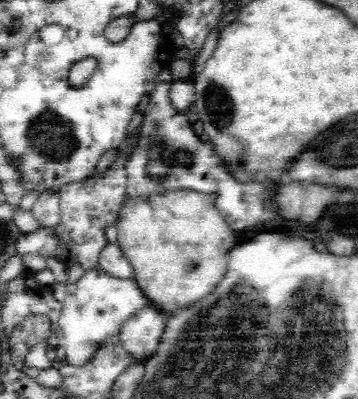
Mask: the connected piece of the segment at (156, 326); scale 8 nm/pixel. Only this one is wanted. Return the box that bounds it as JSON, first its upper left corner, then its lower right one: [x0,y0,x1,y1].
[119,305,168,361]

